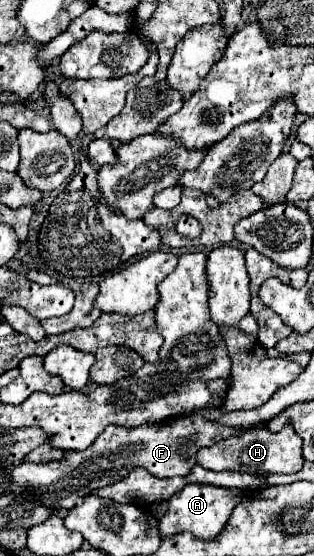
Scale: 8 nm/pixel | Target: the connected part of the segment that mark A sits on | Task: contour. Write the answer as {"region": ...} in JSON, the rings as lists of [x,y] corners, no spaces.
{"region":[[[186,483],[186,487],[182,491],[178,491],[176,495],[172,495],[168,499],[168,513],[166,517],[160,519],[160,535],[176,535],[182,531],[190,531],[200,539],[208,539],[208,537],[216,537],[216,533],[220,533],[220,529],[224,529],[232,509],[240,503],[240,489],[226,489],[226,487],[212,487],[212,485],[200,485],[200,483]]]}

